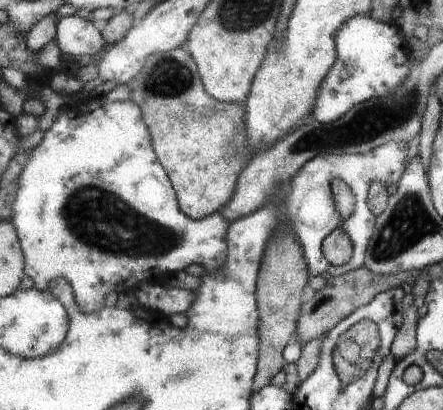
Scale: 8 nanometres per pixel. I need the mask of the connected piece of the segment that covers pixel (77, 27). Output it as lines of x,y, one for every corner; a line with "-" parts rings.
64,16
57,23
55,41
66,55
96,56
108,48
99,23
76,16

